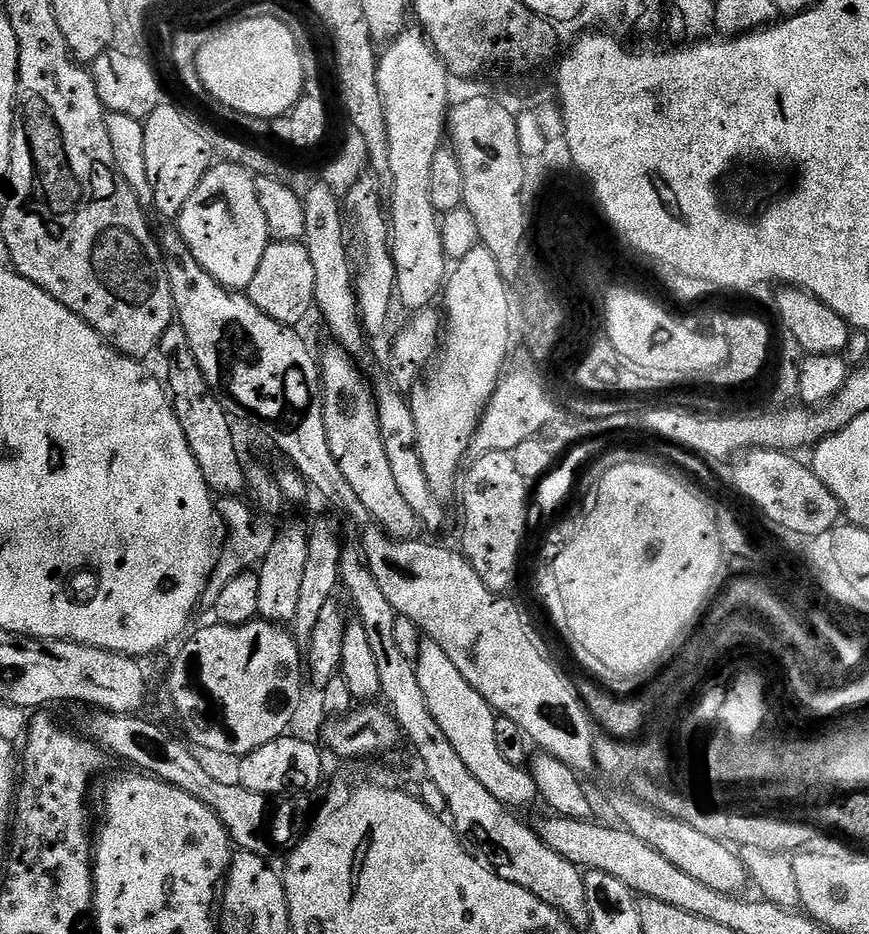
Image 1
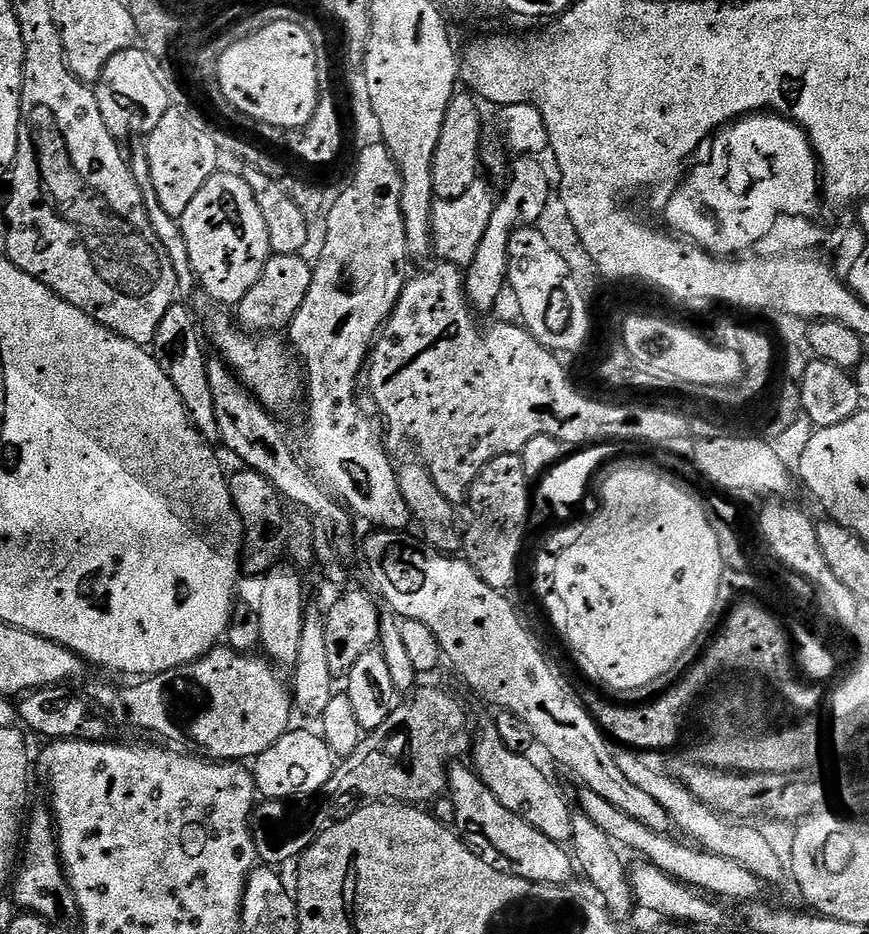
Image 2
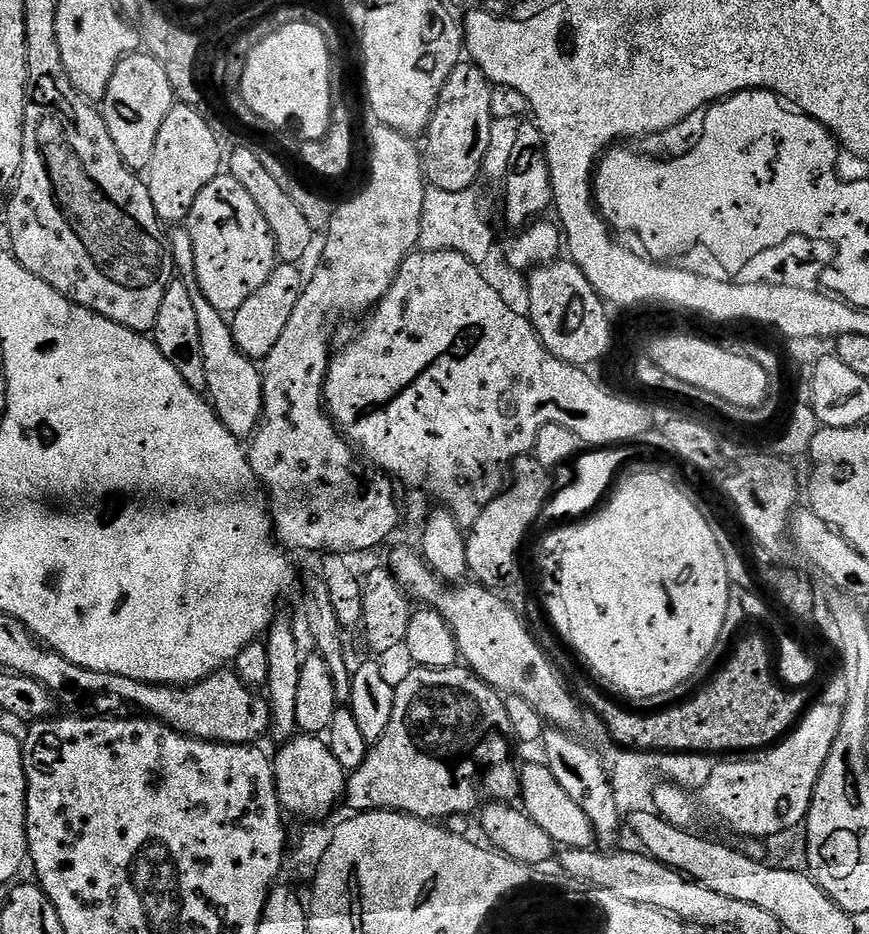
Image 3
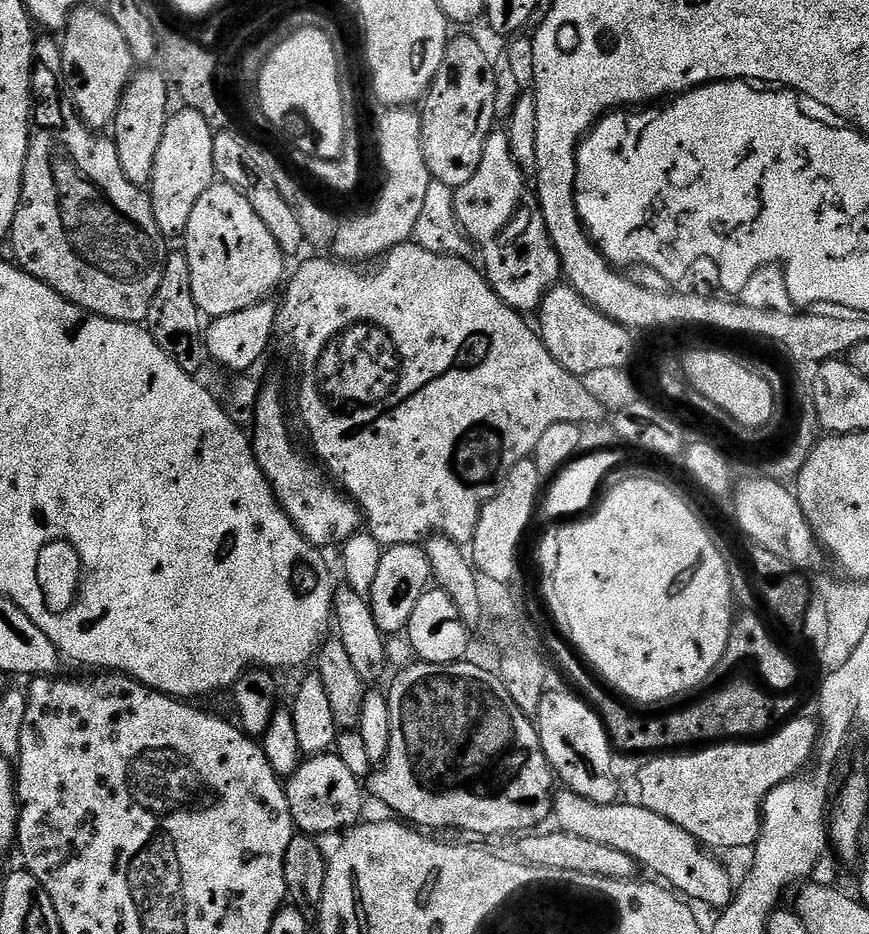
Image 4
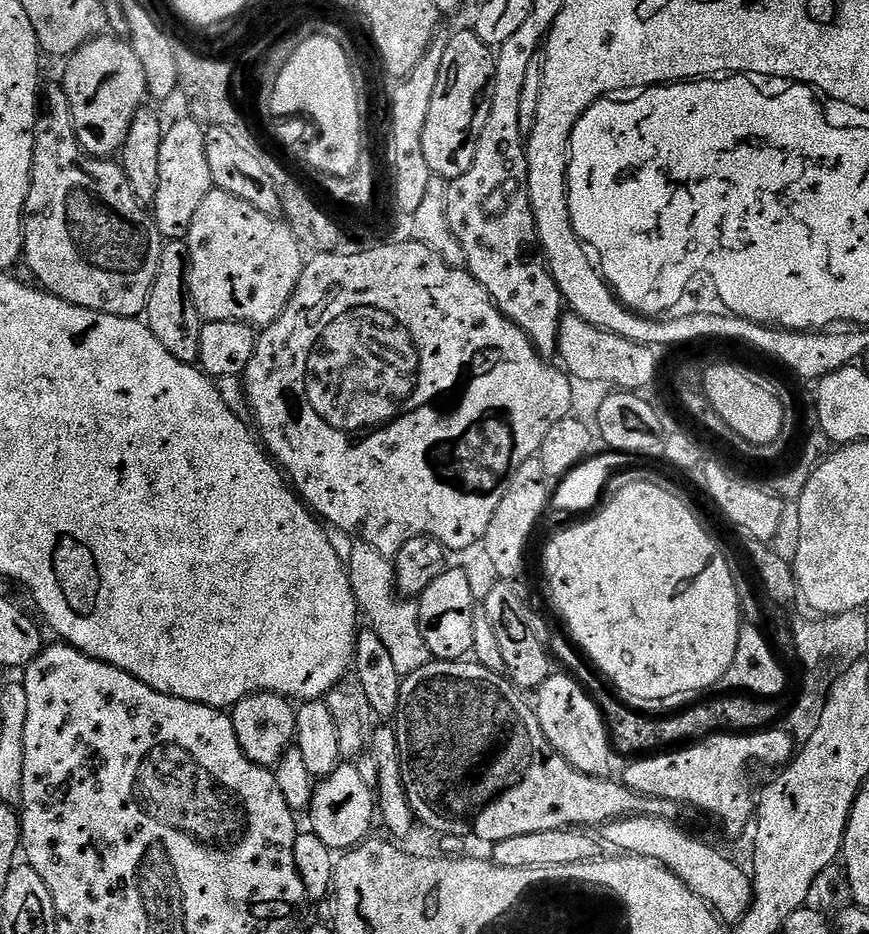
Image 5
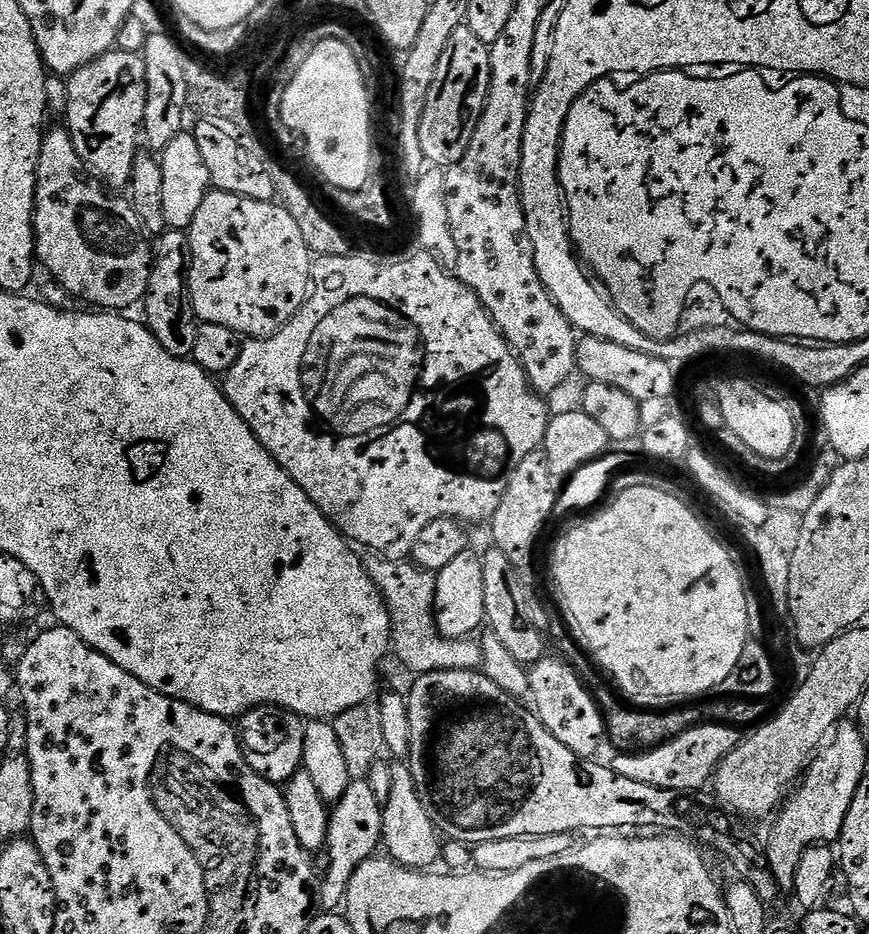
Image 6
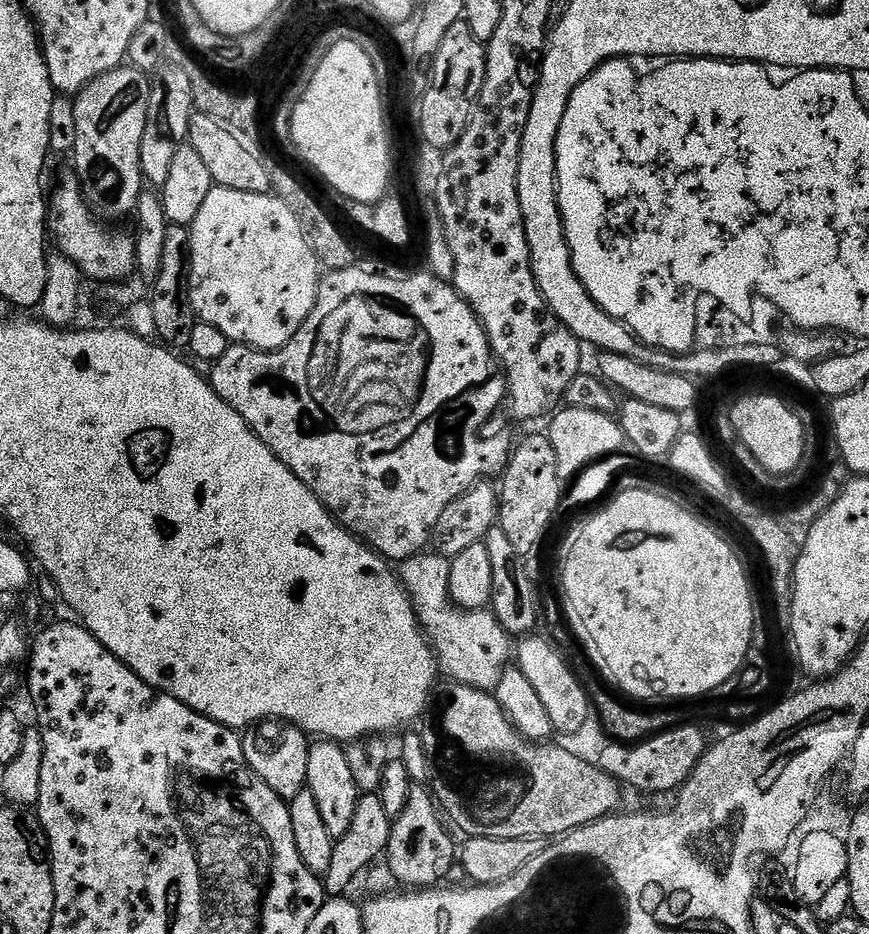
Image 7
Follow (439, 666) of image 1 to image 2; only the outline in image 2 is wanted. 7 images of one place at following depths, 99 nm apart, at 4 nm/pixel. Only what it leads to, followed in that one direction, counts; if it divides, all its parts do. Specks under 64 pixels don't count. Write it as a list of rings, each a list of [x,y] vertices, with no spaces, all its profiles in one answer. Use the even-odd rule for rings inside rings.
[[[495,723],[484,724],[474,736],[474,743],[470,749],[473,767],[486,786],[496,798],[510,810],[510,814],[518,814],[534,830],[542,830],[546,838],[554,842],[567,845],[572,839],[573,813],[568,812],[568,800],[556,789],[556,784],[532,761],[528,756],[510,754],[502,738],[498,738],[498,730]]]

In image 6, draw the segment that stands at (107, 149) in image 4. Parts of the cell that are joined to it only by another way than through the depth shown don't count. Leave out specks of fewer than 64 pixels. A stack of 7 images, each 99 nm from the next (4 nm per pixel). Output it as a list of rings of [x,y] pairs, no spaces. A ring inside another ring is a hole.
[[[49,127],[45,131],[36,171],[36,209],[32,225],[36,231],[36,260],[44,263],[45,270],[70,295],[100,310],[132,310],[128,308],[135,304],[137,307],[143,301],[152,273],[153,245],[131,203],[123,195],[110,194],[85,168],[74,150],[67,127]]]

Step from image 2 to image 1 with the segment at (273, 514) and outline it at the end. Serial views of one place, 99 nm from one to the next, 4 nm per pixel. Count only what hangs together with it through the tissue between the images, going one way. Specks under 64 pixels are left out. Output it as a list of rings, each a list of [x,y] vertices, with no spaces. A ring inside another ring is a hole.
[[[226,496],[217,499],[216,510],[224,520],[224,545],[220,548],[220,556],[210,574],[208,584],[204,587],[202,600],[205,605],[208,603],[208,606],[215,606],[218,602],[218,594],[222,594],[223,588],[232,579],[238,578],[238,574],[257,567],[273,546],[277,531],[275,526],[270,524],[271,519],[258,511],[249,501],[246,503],[243,500],[244,498],[240,496]]]

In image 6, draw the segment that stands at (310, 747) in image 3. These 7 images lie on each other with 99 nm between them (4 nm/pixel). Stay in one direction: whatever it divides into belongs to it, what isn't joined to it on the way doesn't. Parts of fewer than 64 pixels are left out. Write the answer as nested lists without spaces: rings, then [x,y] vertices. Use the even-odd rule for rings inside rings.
[[[367,779],[352,780],[342,798],[331,805],[326,853],[332,865],[328,868],[328,877],[325,880],[323,877],[318,884],[318,904],[325,913],[335,913],[343,905],[354,870],[377,855],[382,844],[383,813],[382,801],[374,798],[374,790],[370,790]]]

